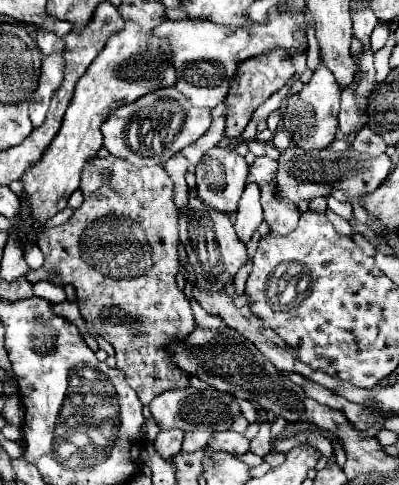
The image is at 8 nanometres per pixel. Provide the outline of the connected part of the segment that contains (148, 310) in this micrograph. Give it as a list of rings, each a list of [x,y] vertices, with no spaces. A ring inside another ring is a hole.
[[[108,155],[104,159],[92,157],[82,171],[84,179],[84,203],[74,215],[58,227],[40,231],[40,249],[44,253],[44,267],[34,269],[26,275],[30,283],[48,279],[54,285],[72,285],[78,295],[78,305],[84,307],[82,317],[94,325],[100,337],[104,337],[116,349],[118,369],[124,371],[128,385],[138,393],[140,401],[152,401],[152,397],[170,391],[170,389],[188,389],[190,373],[182,371],[172,363],[168,349],[176,341],[184,341],[196,327],[194,315],[186,295],[176,285],[178,265],[178,215],[174,209],[174,183],[162,167],[144,167],[138,169],[126,159]],[[102,169],[110,169],[110,183],[104,183],[100,177]],[[50,271],[58,271],[58,277],[50,277]],[[104,307],[120,309],[128,319],[136,321],[138,327],[130,325],[108,325]]]

